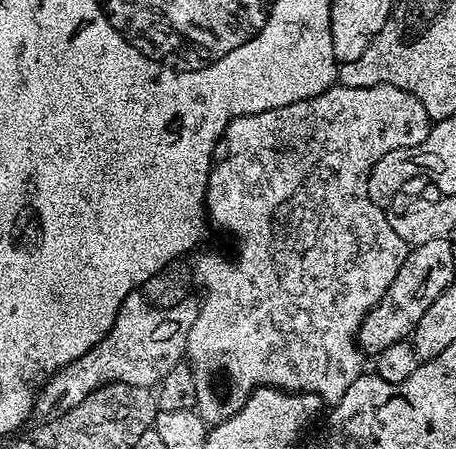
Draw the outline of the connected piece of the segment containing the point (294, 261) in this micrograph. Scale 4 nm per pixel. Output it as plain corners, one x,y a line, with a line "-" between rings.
335,83
328,90
324,90
320,95
313,96
307,100
300,102
292,102
288,106
280,106
272,110
264,110
260,114
248,114
241,116
235,120
231,120
230,125
226,128
224,139
227,142
227,153
211,167
210,177
208,178
208,186
206,187
206,211
209,219
214,220
226,232
231,232
238,239
238,257
235,260
229,260
226,256
217,256
214,252
206,252
198,261
193,261
194,283
200,289
202,287
202,296
200,295
200,303
198,305
198,313
196,314
196,322
192,322
192,330
188,334
188,342
186,343
185,359
190,365
192,376
196,378
196,411
207,425
213,426
224,422
226,419
232,418
240,409
248,402
248,398
258,388
277,388
285,392
311,392
318,395
327,405
333,406
338,403
340,398
344,398
344,390
348,390
348,386
352,386
352,382
356,382
358,376
363,375
362,359
364,353
358,347
357,335
360,326
364,322
364,318
370,311
380,302
380,298
384,298
384,294
388,290
388,286
392,286
392,278
396,278
396,274
400,271
400,266
404,266
404,258
410,253
411,245
404,242
404,238
400,238
400,234
396,234
396,230
392,230
392,222
388,222
383,205
372,202
372,198
368,194
368,178
370,172
376,166
376,162
380,162
380,158
384,158
384,154
388,154
392,150
400,150
401,148
415,148
420,142
424,142
424,138
429,134
432,127
430,116
424,110
424,106
412,94
408,94
402,88
397,88
391,84
377,84
376,86
368,86
367,88
353,88
352,86
344,86

